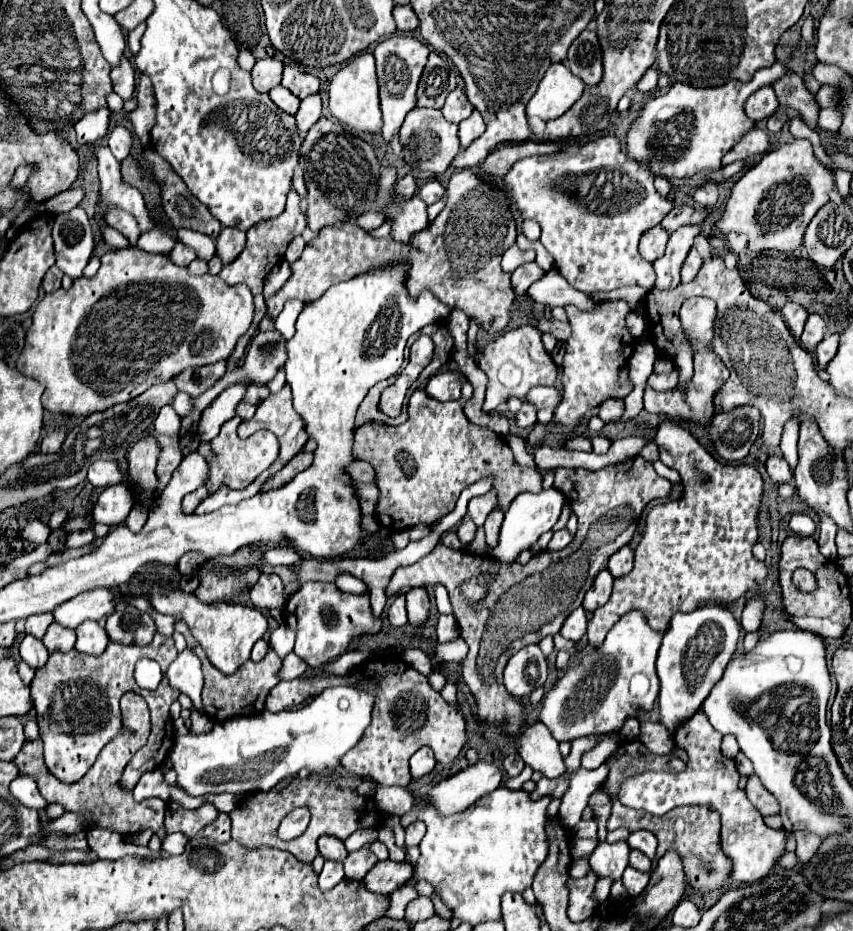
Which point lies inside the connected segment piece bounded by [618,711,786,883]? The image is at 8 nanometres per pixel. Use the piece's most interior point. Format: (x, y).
(711, 780)

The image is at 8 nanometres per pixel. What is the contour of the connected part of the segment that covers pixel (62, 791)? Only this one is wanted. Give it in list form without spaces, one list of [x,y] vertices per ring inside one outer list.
[[[130,691],[124,693],[120,699],[120,709],[122,709],[122,719],[124,719],[124,727],[134,731],[130,733],[122,733],[118,737],[114,737],[98,755],[98,761],[90,767],[90,771],[86,773],[80,781],[76,783],[64,783],[58,777],[54,777],[44,763],[44,755],[42,755],[42,741],[26,741],[22,751],[18,753],[18,757],[14,759],[20,775],[28,775],[38,783],[38,789],[42,793],[42,797],[48,803],[58,803],[64,807],[66,813],[78,813],[84,819],[90,819],[92,823],[96,823],[96,827],[100,829],[108,829],[108,831],[116,831],[120,835],[134,835],[138,831],[144,829],[152,829],[156,837],[164,839],[166,837],[166,829],[164,829],[164,809],[166,809],[166,801],[162,801],[160,797],[152,797],[146,799],[142,803],[136,803],[132,799],[130,791],[120,789],[120,778],[126,764],[133,755],[148,741],[150,735],[150,715],[148,715],[148,705],[146,701]]]

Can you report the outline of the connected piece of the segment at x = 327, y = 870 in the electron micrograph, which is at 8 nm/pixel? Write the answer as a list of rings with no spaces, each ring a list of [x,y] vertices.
[[[326,861],[322,873],[318,875],[318,887],[320,887],[320,891],[330,891],[332,887],[336,887],[340,883],[340,879],[344,879],[342,863],[340,861]]]

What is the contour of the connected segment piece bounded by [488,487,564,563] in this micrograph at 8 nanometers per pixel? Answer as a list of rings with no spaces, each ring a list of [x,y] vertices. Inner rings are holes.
[[[548,489],[548,491],[540,491],[540,493],[520,493],[508,507],[506,515],[504,515],[504,523],[500,529],[500,541],[496,547],[490,549],[490,559],[494,559],[496,563],[514,563],[518,559],[518,555],[526,549],[530,549],[538,537],[546,531],[550,531],[562,511],[562,503],[564,503],[564,495],[558,489]]]

